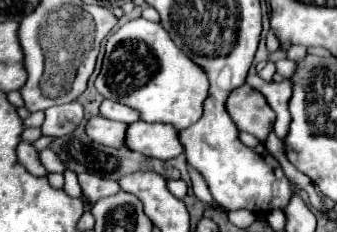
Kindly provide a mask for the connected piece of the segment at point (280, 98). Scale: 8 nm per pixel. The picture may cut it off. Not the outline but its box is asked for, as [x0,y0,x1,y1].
[247,75,291,141]

